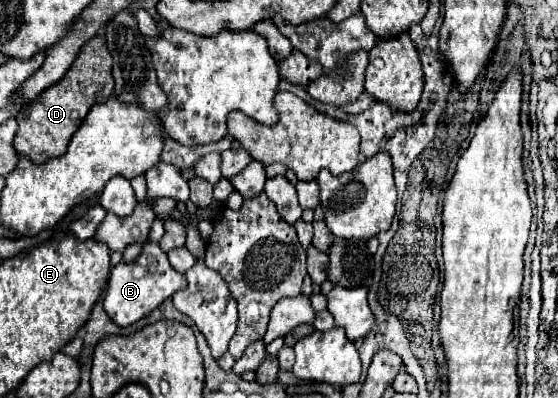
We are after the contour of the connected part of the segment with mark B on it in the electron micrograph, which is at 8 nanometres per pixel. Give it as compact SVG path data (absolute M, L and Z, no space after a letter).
M144 243L142 253L130 261L130 263L120 263L112 269L106 297L104 297L104 311L108 317L120 325L128 327L142 317L150 315L164 299L172 297L176 291L186 287L186 277L178 271L172 269L166 253L160 249L158 243Z

